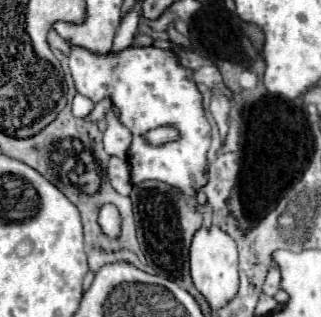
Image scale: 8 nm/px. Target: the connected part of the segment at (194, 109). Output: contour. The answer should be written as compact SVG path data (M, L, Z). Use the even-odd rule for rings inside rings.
M70 43L70 71L74 87L80 95L98 101L98 89L110 89L108 97L118 109L118 119L132 131L134 139L128 151L132 165L132 183L156 179L178 187L186 195L196 195L196 189L206 183L206 153L210 147L210 125L204 115L202 93L192 79L194 71L184 67L180 55L160 47L128 47L120 53L98 55ZM172 123L182 139L152 147L142 141L142 133Z

